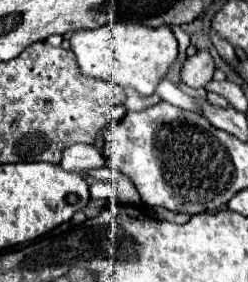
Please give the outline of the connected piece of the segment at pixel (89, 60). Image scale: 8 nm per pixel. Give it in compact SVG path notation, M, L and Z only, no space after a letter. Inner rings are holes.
M112 22L94 30L78 30L70 38L70 46L84 76L130 86L142 96L154 94L156 84L166 76L178 54L178 42L168 26L150 28L134 22Z

